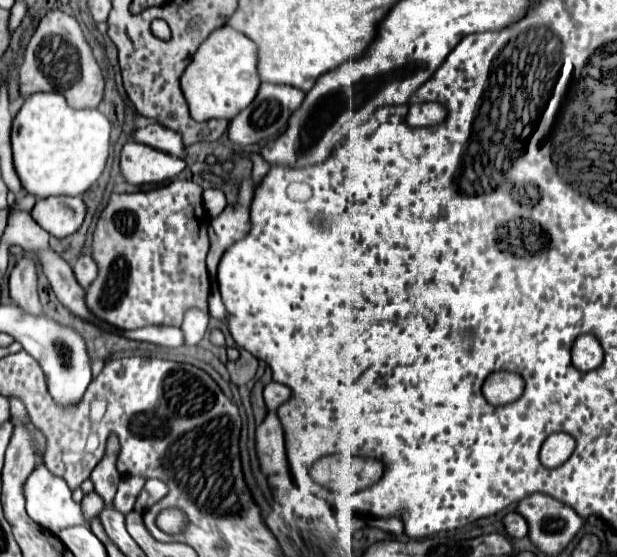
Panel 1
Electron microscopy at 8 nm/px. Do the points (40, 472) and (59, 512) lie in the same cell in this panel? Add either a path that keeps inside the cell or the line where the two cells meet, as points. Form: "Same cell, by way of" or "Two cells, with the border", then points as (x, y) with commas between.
Same cell, by way of (43, 498)

